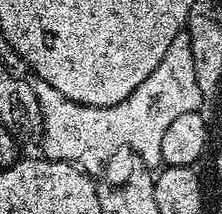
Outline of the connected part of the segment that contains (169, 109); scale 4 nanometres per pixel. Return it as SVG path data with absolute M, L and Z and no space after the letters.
M183 30L173 38L171 46L161 64L153 70L151 77L143 81L123 101L106 107L92 107L71 101L51 89L51 85L40 81L33 83L37 100L41 106L44 130L49 130L53 143L43 151L46 159L62 159L74 163L76 167L94 177L100 176L102 167L117 154L126 149L135 154L150 169L162 166L163 136L166 130L183 113L191 113L202 105L203 96L195 77L195 62L191 53L191 37Z

